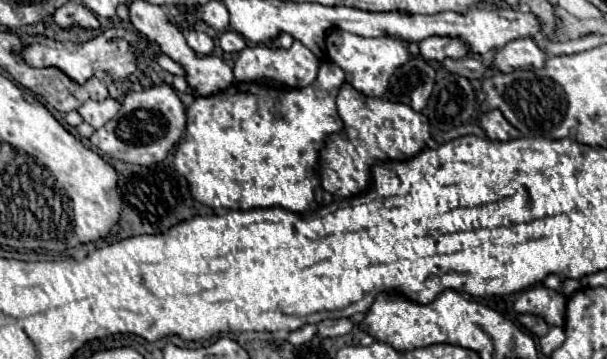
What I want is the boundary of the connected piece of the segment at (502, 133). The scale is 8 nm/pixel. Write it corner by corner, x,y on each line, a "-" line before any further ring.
499,110
485,112
479,118
479,126
485,130
485,134
491,140
513,140
513,138
519,138
519,130
513,128
507,122
507,118
503,118
503,114

